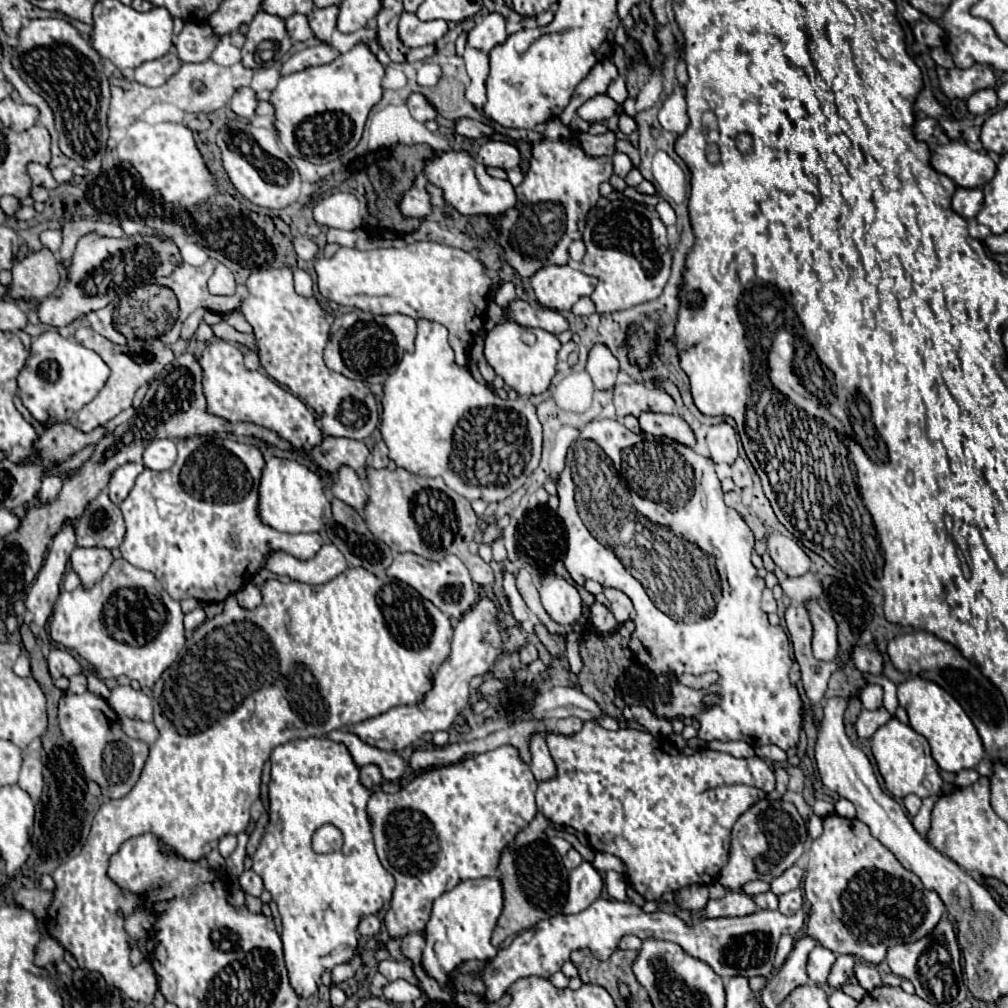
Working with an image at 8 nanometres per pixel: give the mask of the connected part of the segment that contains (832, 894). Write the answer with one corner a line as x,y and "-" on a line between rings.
836,813
824,819
824,833
812,841
810,863
804,879
804,897
810,905
810,917
806,919
808,935
834,953
850,953
874,965
886,959
886,951
890,947
914,943
926,937
946,915
946,907
940,897
934,891
924,889
922,881
914,873
906,871
898,859
870,835
868,825
858,819
844,819

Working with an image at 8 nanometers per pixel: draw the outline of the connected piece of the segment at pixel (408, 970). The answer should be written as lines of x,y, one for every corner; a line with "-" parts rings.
384,959
378,963
378,971
388,979
388,981
396,981
396,979
406,979
414,985
418,985
414,973
412,973
412,961
394,961
394,959

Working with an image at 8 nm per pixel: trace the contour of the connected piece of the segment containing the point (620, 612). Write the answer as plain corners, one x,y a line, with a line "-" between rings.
604,589
604,595
608,597
608,601
612,603
612,613
614,617
620,621
620,623
626,623
626,621
634,621
636,617
636,611
634,611
634,605
632,601
620,593
620,591
614,591
614,589

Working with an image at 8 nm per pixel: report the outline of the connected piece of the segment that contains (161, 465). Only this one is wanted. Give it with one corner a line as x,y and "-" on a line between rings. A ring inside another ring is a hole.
158,439
144,451
144,465
154,471
166,471
176,461
176,443
172,439

